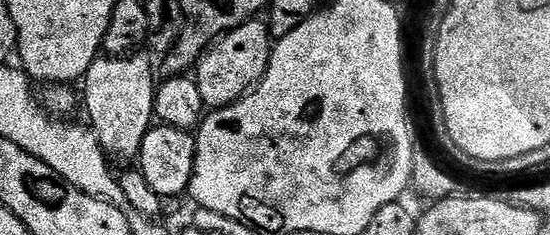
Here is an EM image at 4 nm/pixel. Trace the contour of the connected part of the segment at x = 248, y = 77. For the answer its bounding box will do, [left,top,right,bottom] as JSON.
[196,18,272,110]

